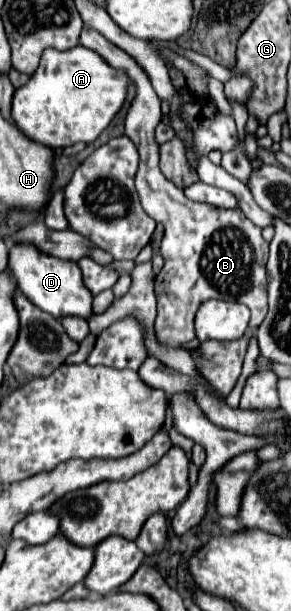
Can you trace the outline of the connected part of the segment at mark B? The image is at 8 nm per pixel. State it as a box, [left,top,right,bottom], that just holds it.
[81,28,267,350]

